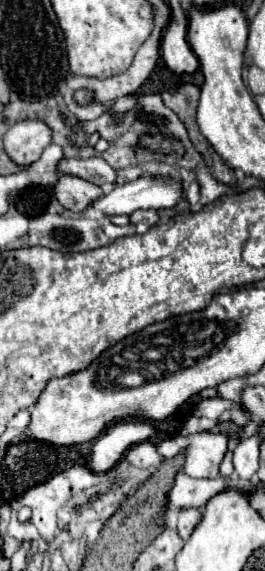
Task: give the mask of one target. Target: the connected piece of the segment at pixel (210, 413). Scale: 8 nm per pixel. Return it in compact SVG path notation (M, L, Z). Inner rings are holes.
M216 396L216 398L208 398L208 400L200 400L200 404L196 406L196 410L194 410L194 416L206 416L206 418L212 418L212 420L218 420L220 418L220 414L224 412L224 410L228 410L228 408L234 408L234 406L240 406L240 408L244 408L242 404L236 404L236 402L232 402L232 400L224 400L224 398L220 398L220 396Z

